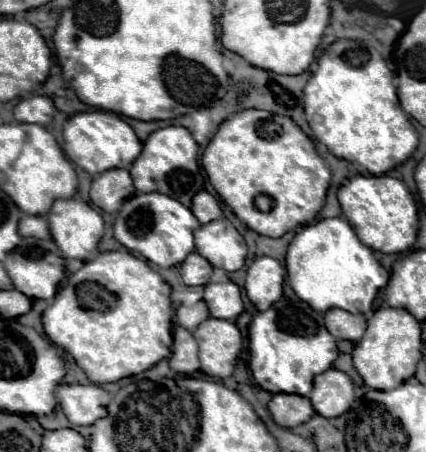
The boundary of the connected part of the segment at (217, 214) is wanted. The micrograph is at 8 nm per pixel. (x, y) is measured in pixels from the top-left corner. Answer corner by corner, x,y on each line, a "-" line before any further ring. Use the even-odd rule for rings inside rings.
206,190
198,192
192,198
192,214
198,218
200,224
208,224
212,220
222,218
222,210
220,210
216,198
212,194
208,194

